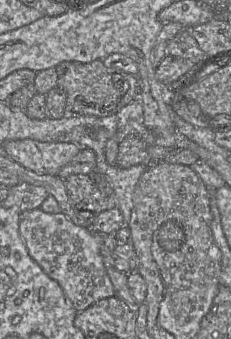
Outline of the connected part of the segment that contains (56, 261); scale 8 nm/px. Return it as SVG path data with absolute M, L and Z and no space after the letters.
M41 208L20 213L19 231L30 256L50 278L59 283L77 312L115 295L101 255L98 233L76 225L62 212L51 214Z

